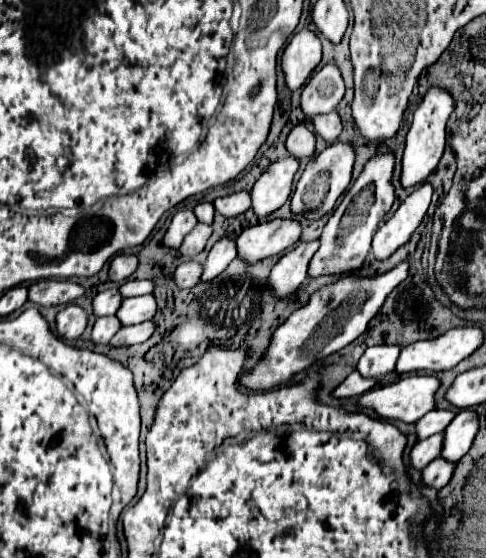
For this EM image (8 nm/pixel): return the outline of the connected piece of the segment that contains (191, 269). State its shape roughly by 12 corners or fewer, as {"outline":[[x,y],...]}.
{"outline":[[191,261],[175,269],[173,283],[191,289],[199,283],[203,265]]}

